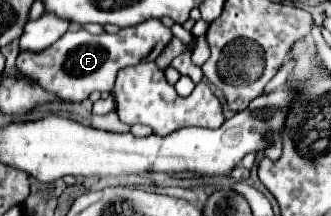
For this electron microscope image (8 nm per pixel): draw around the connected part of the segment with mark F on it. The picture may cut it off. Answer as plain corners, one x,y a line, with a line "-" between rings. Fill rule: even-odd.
148,19
140,25
120,29
120,33
110,35
90,35
84,29
66,31
54,45
40,53
20,53
16,59
16,69
36,81
44,91
58,95
64,101
84,101
92,91
112,91
116,73
128,65
136,65
152,53
152,61
164,51
172,41
172,31
164,27
158,19

